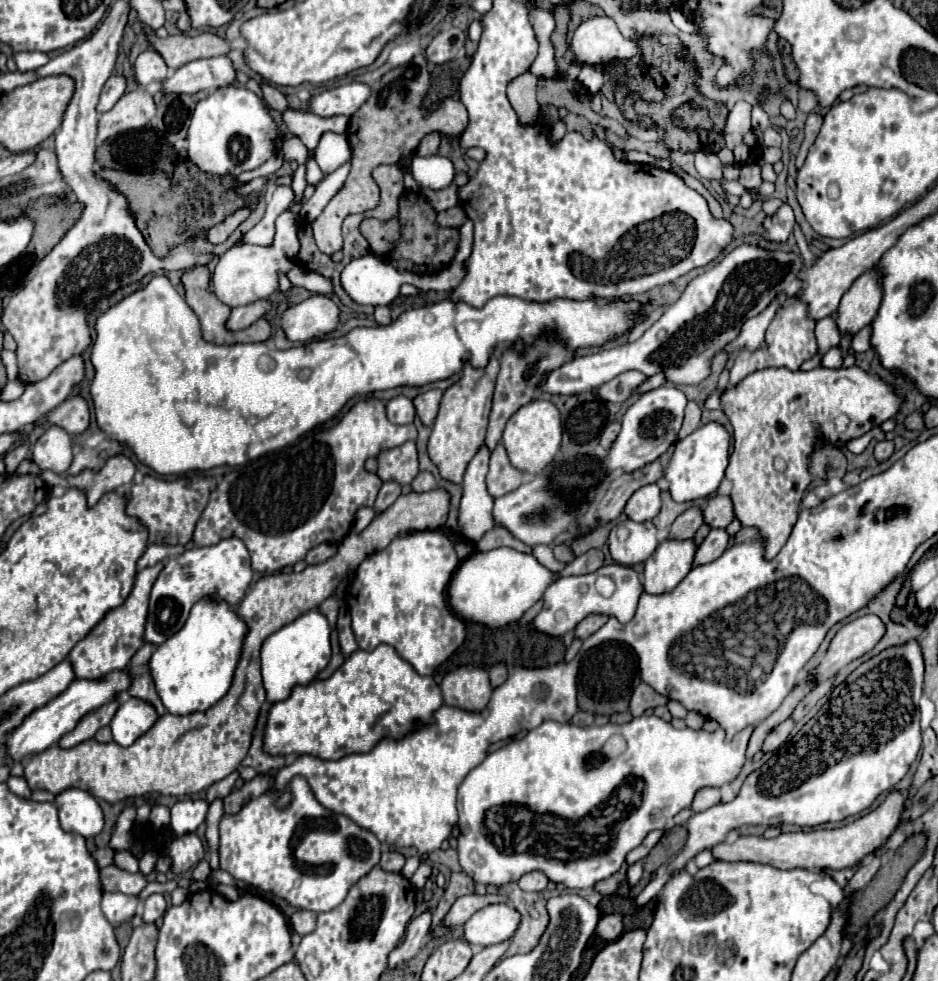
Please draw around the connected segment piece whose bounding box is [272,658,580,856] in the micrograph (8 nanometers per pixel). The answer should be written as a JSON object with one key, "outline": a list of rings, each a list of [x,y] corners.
{"outline":[[[578,658],[544,668],[514,666],[508,680],[494,688],[484,712],[468,712],[454,706],[442,706],[434,714],[434,724],[424,726],[402,740],[384,738],[368,754],[350,754],[342,760],[322,760],[300,756],[294,764],[274,774],[272,790],[282,790],[278,806],[290,802],[286,784],[294,776],[304,776],[318,802],[352,818],[360,828],[370,830],[382,844],[414,846],[418,856],[430,854],[450,836],[458,822],[456,788],[460,780],[484,760],[490,744],[514,738],[540,726],[544,720],[570,722],[578,712],[576,676]]]}

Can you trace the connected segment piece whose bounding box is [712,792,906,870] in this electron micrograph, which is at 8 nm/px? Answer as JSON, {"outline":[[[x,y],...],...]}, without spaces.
{"outline":[[[892,792],[888,798],[870,814],[854,820],[848,826],[842,828],[832,828],[832,830],[810,830],[810,832],[788,832],[780,834],[776,838],[762,838],[762,836],[740,836],[732,844],[718,844],[712,848],[716,860],[726,860],[726,862],[760,862],[760,864],[770,864],[780,870],[788,868],[808,868],[808,870],[844,870],[844,868],[854,868],[858,866],[866,856],[870,856],[874,850],[878,850],[890,834],[896,830],[896,824],[902,820],[902,810],[904,810],[904,800],[906,796],[902,792]]]}

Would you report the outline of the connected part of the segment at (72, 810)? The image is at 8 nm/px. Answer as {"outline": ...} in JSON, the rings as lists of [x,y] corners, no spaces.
{"outline":[[[68,788],[56,796],[60,826],[66,832],[78,832],[84,838],[100,834],[104,826],[102,810],[96,798],[80,788]]]}

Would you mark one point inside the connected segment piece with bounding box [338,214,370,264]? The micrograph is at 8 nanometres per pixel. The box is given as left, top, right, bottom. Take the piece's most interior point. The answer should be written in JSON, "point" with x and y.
{"point":[355,246]}

